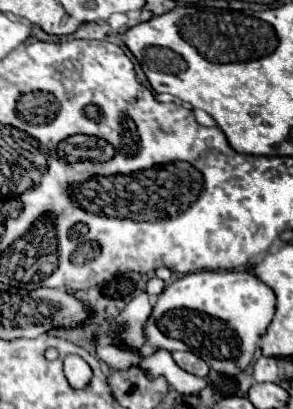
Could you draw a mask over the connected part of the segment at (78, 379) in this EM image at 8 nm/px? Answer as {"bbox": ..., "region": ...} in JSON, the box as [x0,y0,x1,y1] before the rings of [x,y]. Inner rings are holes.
{"bbox":[64,355,92,389],"region":[[[68,355],[64,359],[64,375],[72,389],[86,389],[92,379],[92,369],[82,357]]]}

